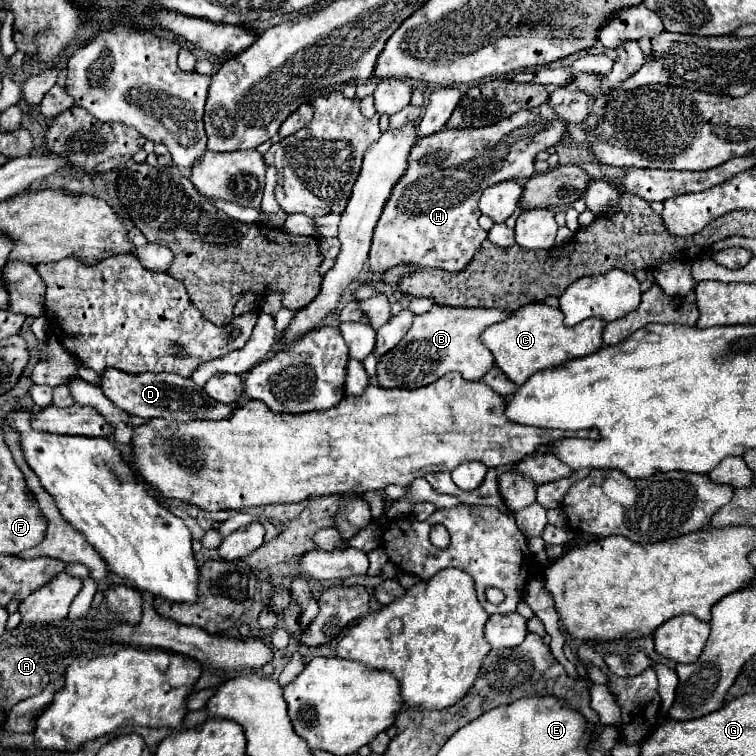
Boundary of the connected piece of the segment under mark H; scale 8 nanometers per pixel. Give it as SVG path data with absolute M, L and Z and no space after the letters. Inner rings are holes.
M521 110L485 128L445 128L433 136L417 138L409 154L409 168L393 186L373 232L369 252L373 276L405 262L447 272L463 270L487 238L487 232L477 224L481 216L477 204L483 190L503 180L533 176L535 154L557 144L565 134L567 128L561 120L547 122L533 110Z

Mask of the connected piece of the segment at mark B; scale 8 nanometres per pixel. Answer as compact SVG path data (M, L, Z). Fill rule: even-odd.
M435 304L427 314L415 316L401 342L377 362L377 384L381 388L421 388L447 372L459 372L465 380L479 380L491 366L493 356L481 344L481 332L505 320L509 314L497 308L445 308Z

